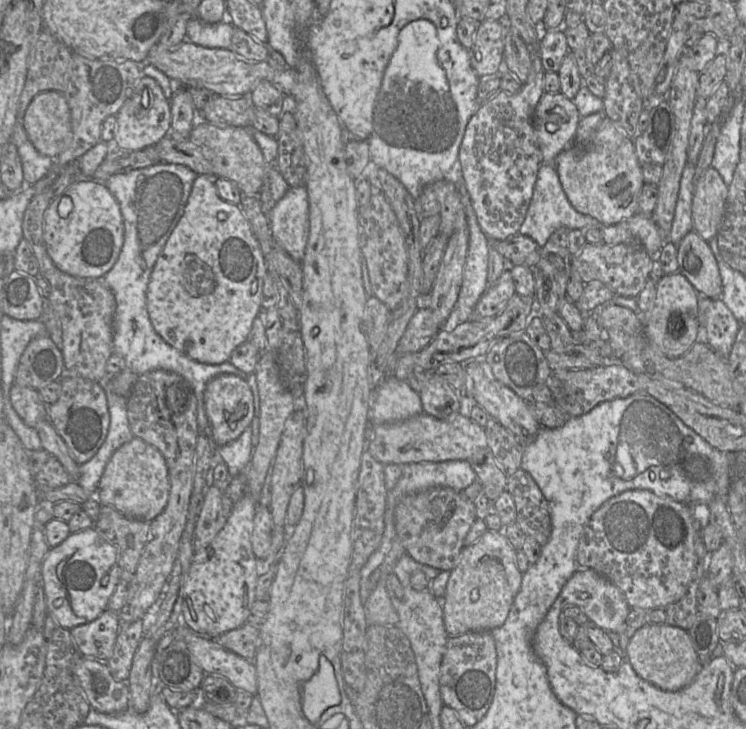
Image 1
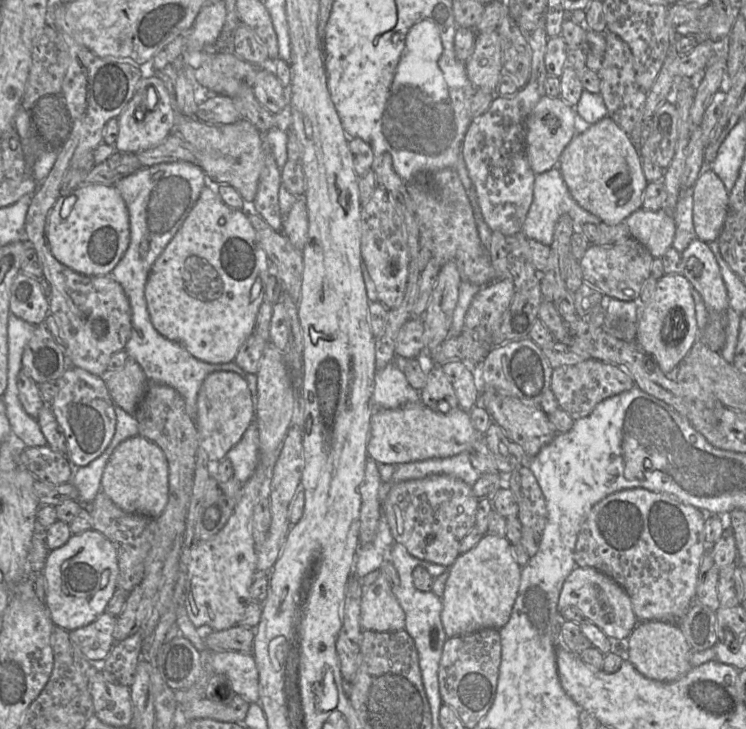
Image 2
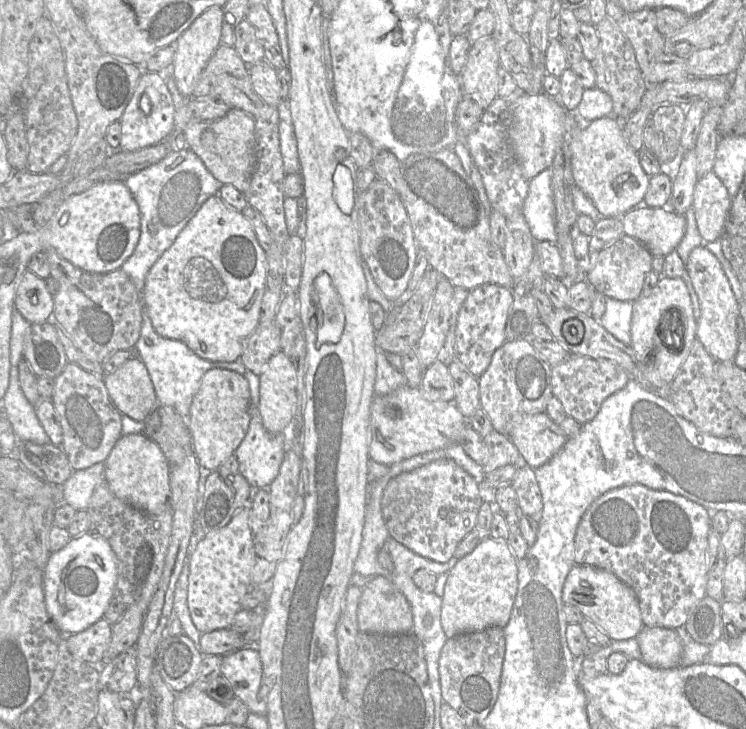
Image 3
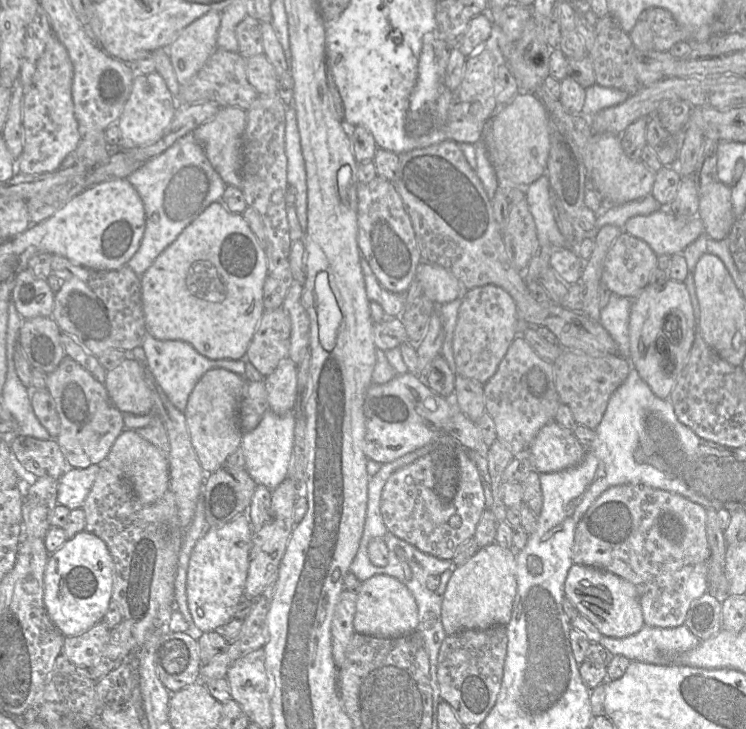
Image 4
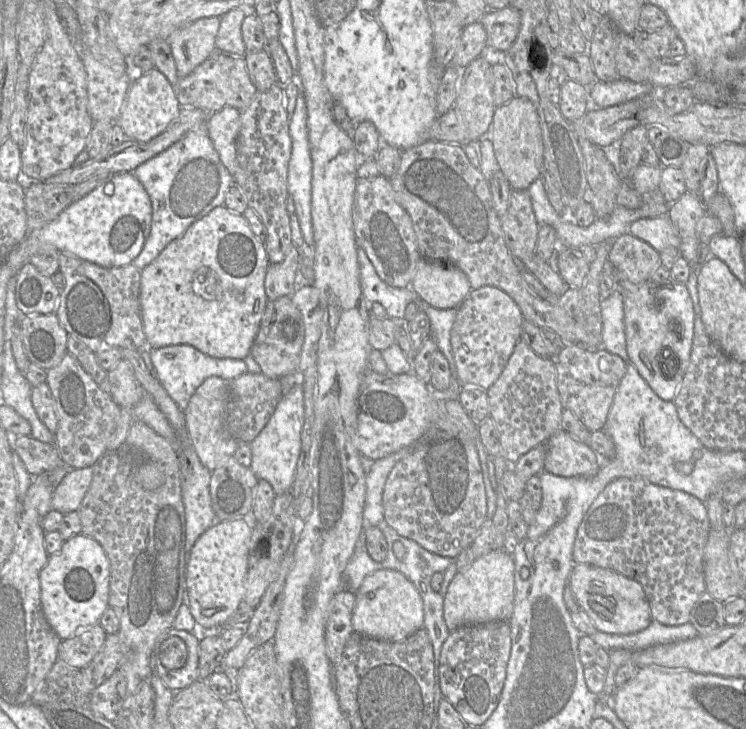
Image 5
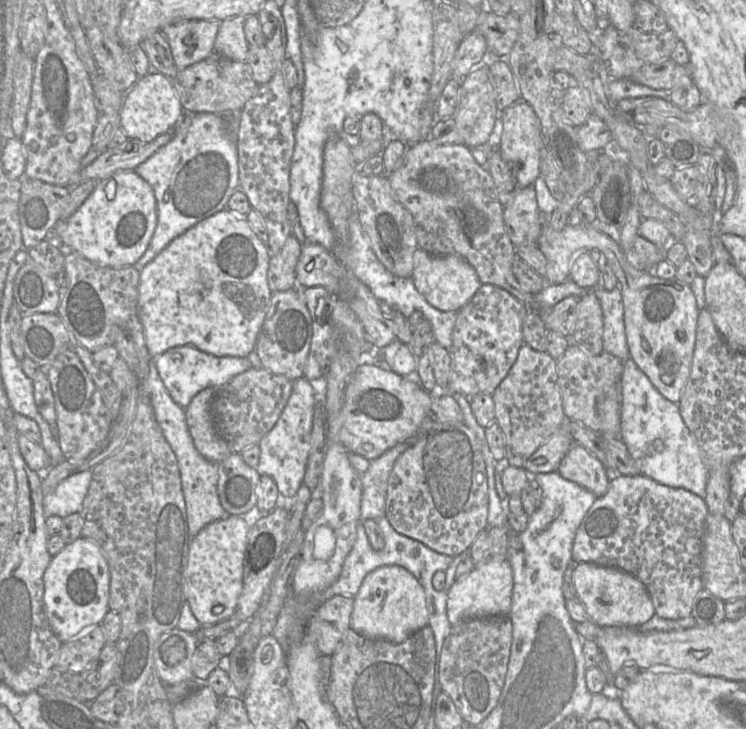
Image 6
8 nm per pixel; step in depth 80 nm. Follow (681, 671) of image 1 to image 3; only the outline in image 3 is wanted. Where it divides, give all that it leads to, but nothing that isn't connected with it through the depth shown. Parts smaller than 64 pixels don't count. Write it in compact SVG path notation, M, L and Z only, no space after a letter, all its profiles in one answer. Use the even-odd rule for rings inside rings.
M644 625L636 637L641 660L648 666L660 669L681 666L683 645L678 630Z

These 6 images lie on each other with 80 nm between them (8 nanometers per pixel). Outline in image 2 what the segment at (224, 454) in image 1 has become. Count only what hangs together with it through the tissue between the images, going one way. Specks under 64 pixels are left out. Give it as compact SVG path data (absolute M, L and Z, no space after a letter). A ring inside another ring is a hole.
M251 422L240 441L226 454L232 463L234 475L245 483L254 473L259 458L259 431L256 422Z

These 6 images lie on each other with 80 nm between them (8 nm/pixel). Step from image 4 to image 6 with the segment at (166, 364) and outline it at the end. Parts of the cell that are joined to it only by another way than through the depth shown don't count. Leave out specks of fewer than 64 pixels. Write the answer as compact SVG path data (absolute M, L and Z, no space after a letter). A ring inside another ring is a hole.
M181 345L168 349L154 358L156 369L171 398L186 409L201 390L218 388L228 383L234 376L250 369L262 368L261 360L253 349L247 357L216 357L190 345Z

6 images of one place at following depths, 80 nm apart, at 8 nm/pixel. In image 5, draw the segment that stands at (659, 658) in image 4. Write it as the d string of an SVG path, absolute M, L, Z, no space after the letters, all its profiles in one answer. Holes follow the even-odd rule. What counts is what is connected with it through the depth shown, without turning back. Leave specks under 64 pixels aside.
M652 620L648 627L633 634L610 634L596 631L590 637L599 647L607 651L615 649L637 651L655 645L692 639L697 635L699 635L697 630L690 622L668 626Z

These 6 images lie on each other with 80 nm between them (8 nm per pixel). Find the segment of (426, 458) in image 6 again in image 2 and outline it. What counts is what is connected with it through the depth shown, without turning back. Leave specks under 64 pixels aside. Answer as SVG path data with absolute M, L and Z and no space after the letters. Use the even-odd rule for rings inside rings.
M431 475L393 484L385 500L385 513L394 541L403 545L413 557L450 567L460 554L462 540L476 524L478 502L472 487L461 479Z

